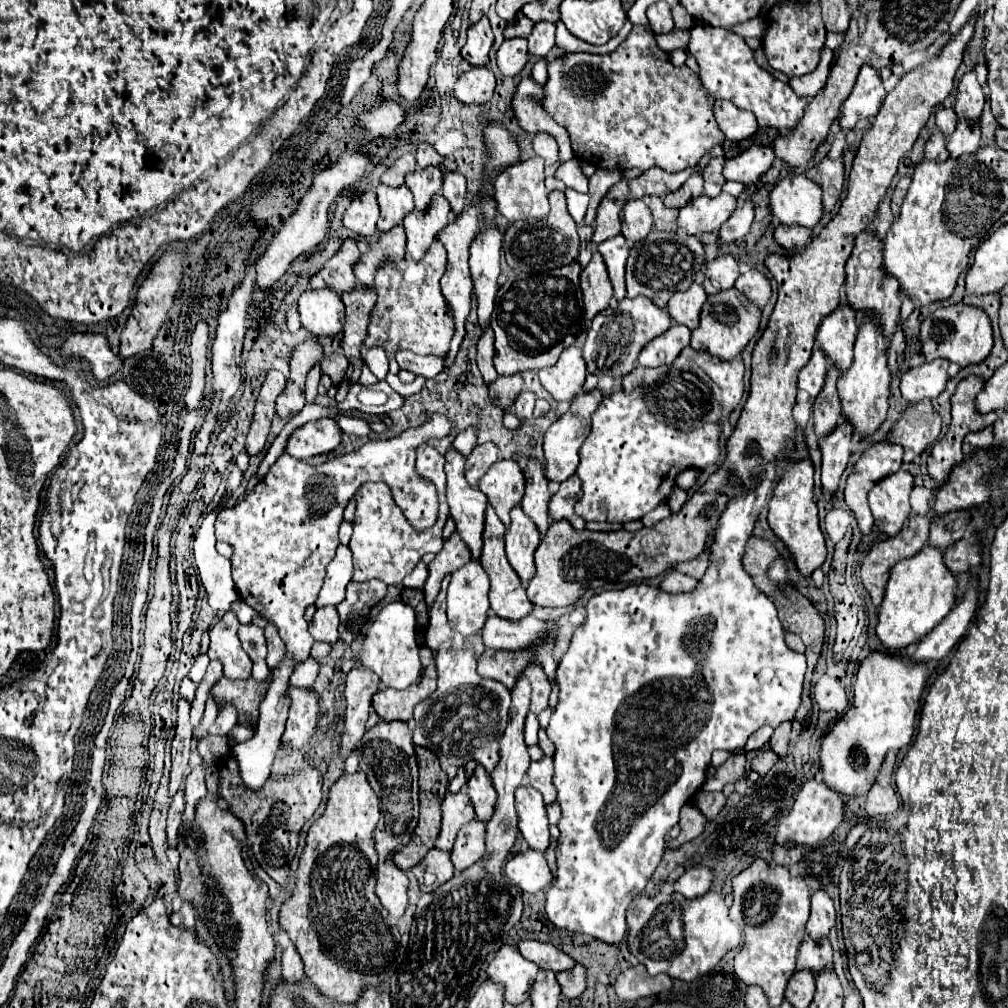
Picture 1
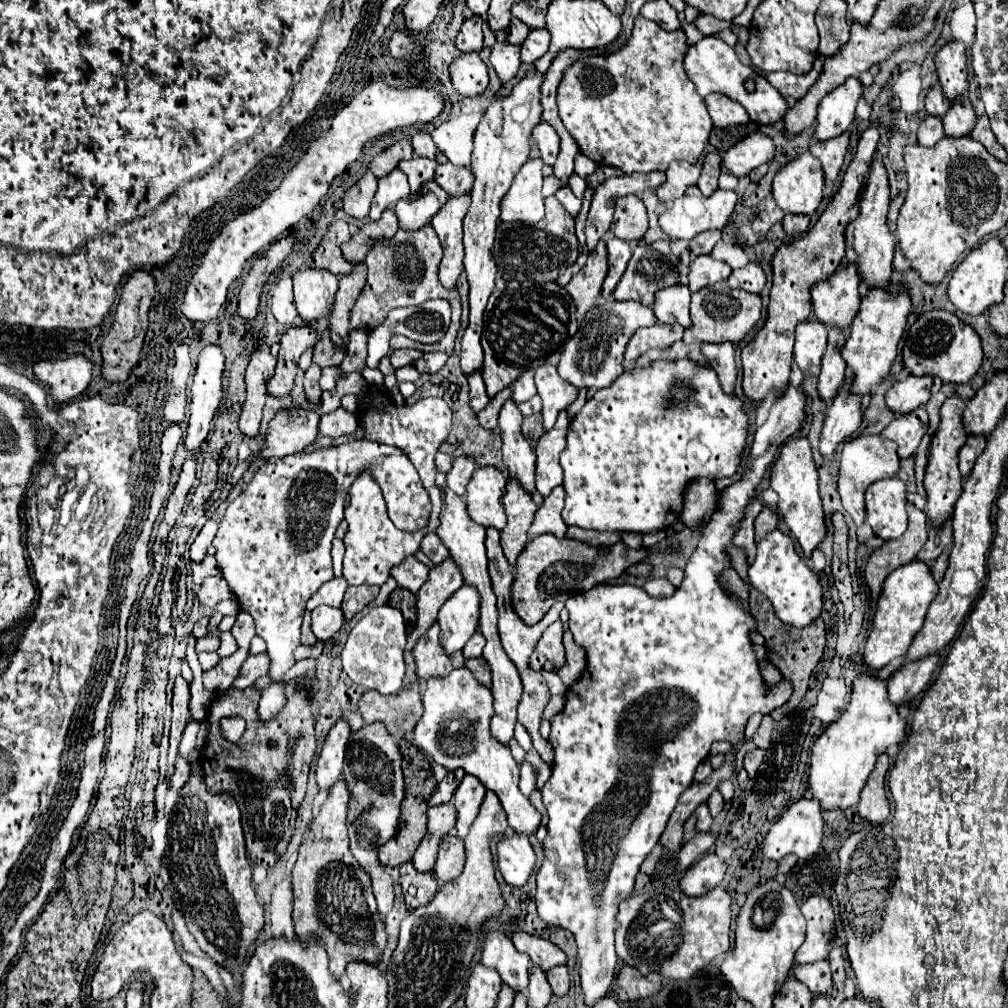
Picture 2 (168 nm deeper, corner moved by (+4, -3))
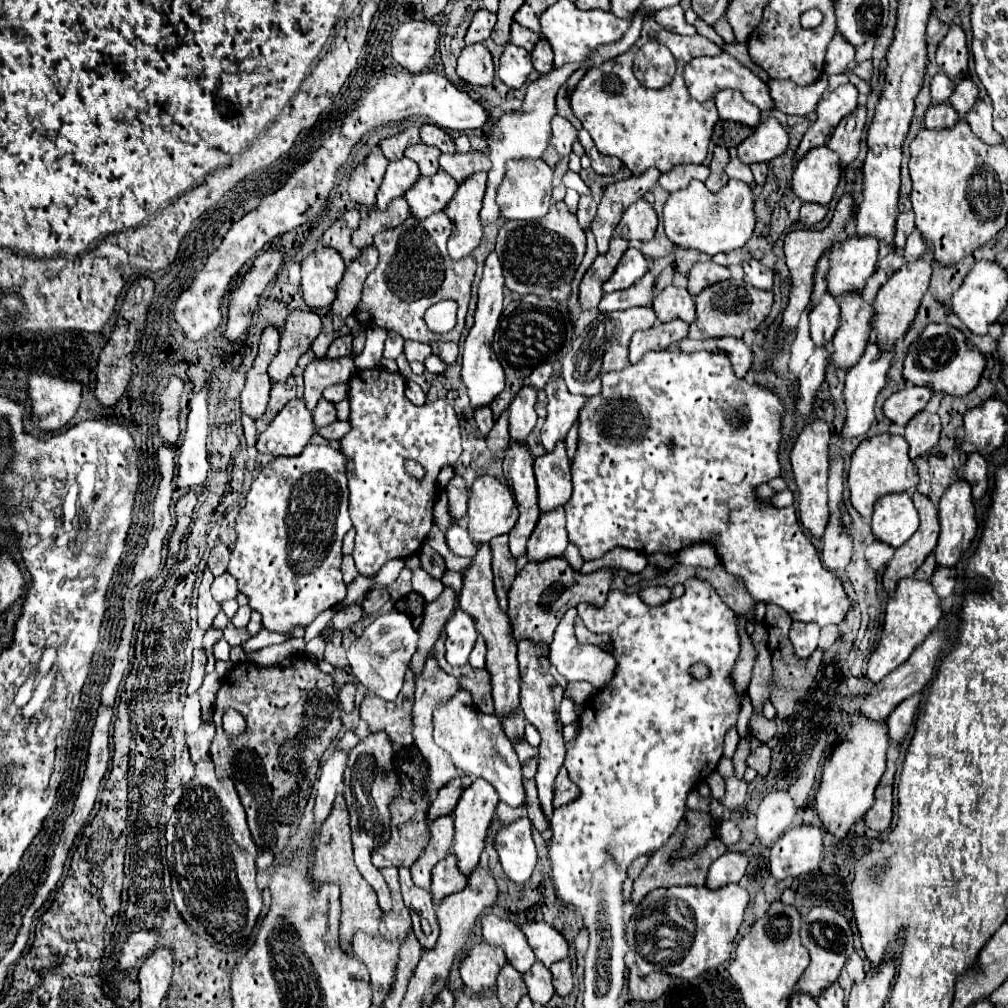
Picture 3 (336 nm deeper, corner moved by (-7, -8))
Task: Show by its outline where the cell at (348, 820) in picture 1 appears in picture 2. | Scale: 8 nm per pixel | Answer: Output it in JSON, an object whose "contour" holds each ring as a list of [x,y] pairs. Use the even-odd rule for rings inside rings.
{"contour":[[[338,781],[330,787],[320,813],[310,825],[308,837],[300,845],[298,861],[292,871],[292,917],[296,933],[302,941],[308,939],[310,933],[316,933],[324,939],[330,957],[330,971],[334,971],[334,977],[342,977],[352,959],[378,963],[388,939],[376,909],[370,879],[348,849],[350,843],[346,833],[346,815],[350,797],[352,795],[344,781]]]}

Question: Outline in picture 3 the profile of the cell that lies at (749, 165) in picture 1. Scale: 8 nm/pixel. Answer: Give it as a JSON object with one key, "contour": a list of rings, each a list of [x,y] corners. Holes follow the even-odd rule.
{"contour":[[[767,118],[759,124],[755,134],[751,134],[747,140],[743,140],[737,148],[737,158],[745,164],[761,164],[771,162],[773,158],[781,156],[787,150],[787,132],[779,124],[777,118]]]}

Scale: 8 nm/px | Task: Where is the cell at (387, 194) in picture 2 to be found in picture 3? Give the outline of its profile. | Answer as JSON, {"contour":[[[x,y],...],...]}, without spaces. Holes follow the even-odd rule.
{"contour":[[[401,158],[397,162],[389,162],[383,184],[377,192],[377,204],[375,206],[379,210],[385,210],[391,204],[391,200],[405,196],[405,192],[417,182],[417,176],[419,176],[419,168],[413,160]]]}

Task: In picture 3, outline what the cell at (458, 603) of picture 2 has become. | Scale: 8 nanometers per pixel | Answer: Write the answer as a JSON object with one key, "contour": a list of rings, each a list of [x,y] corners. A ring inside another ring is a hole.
{"contour":[[[457,608],[453,612],[453,616],[449,618],[449,622],[445,624],[445,658],[451,666],[465,666],[469,652],[473,650],[475,642],[477,642],[477,626],[471,614],[467,614],[465,610]]]}

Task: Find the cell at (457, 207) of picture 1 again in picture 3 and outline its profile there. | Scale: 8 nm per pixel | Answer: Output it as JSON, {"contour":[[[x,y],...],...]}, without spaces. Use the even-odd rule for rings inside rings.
{"contour":[[[469,152],[469,154],[455,154],[455,156],[445,156],[441,154],[439,158],[439,166],[441,170],[445,170],[447,174],[451,174],[457,184],[465,182],[471,174],[481,172],[481,170],[489,170],[489,158],[487,154],[481,152]]]}

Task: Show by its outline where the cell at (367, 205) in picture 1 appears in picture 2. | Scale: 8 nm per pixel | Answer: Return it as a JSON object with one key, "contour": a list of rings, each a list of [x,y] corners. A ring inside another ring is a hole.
{"contour":[[[368,169],[360,177],[360,181],[346,191],[346,195],[342,199],[344,211],[348,215],[356,217],[356,219],[368,217],[368,211],[370,211],[370,205],[372,205],[372,199],[374,199],[374,191],[376,191],[376,177]]]}

